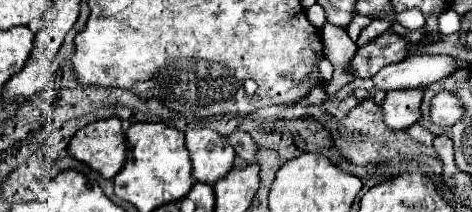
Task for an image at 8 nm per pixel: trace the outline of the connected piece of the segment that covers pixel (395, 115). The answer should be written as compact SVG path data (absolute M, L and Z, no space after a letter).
M409 90L409 92L389 92L381 104L383 122L391 130L405 130L419 120L419 106L421 106L423 90Z

